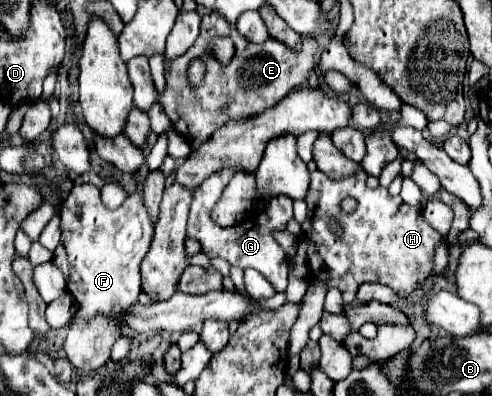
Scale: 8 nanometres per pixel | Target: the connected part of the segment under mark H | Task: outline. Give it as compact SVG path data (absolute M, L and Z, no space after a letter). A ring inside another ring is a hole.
M361 168L347 178L341 180L331 180L327 178L323 172L315 170L311 174L311 186L309 192L305 196L305 202L309 206L309 222L311 222L311 250L307 250L307 264L309 264L309 272L313 276L313 280L321 280L327 284L327 288L335 286L341 290L345 304L353 304L355 302L355 294L357 288L365 282L379 282L385 284L389 288L393 288L399 294L409 294L415 284L427 276L429 268L431 268L431 258L433 258L433 250L439 244L439 232L435 232L423 218L421 208L413 208L409 204L405 204L401 200L401 196L391 196L387 192L387 188L377 186L373 190L369 190L365 186L367 180L367 172L363 172ZM343 198L353 198L357 200L357 208L353 213L347 214L341 210L341 200ZM329 218L337 218L343 224L343 234L341 238L333 236L331 230L327 228L327 220Z

